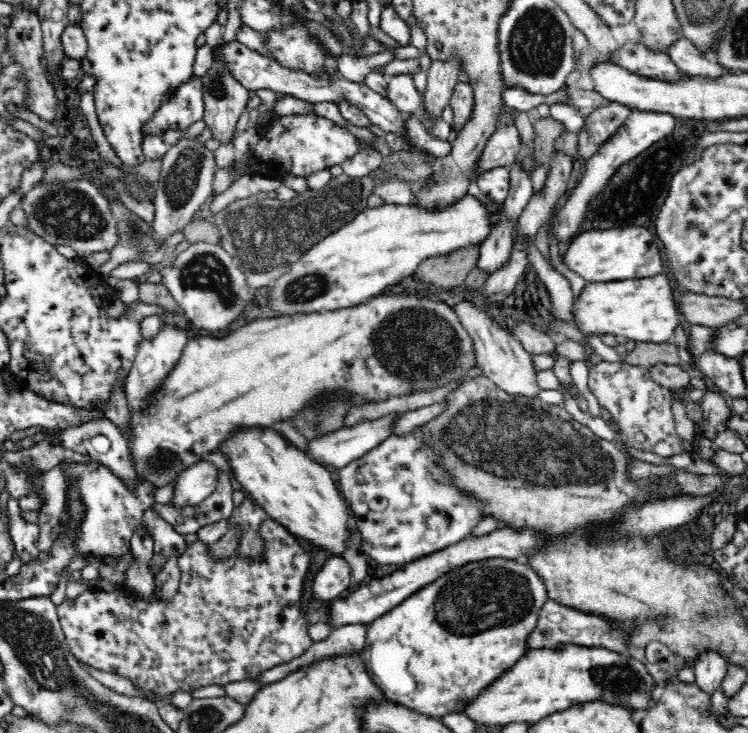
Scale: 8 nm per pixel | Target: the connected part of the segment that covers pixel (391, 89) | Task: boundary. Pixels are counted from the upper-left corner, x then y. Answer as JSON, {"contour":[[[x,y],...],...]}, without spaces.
{"contour":[[[395,74],[388,78],[388,99],[404,115],[418,115],[422,106],[419,90],[410,74]]]}

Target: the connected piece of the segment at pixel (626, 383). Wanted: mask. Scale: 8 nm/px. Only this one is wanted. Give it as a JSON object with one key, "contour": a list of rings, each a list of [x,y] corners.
{"contour":[[[601,361],[589,367],[587,385],[599,404],[609,410],[619,427],[619,437],[625,446],[652,452],[662,458],[684,452],[671,411],[669,390],[651,377],[649,369],[625,361]]]}

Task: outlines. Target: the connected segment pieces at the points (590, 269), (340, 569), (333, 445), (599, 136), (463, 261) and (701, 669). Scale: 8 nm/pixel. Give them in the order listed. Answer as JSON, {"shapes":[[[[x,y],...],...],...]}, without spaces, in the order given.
{"shapes":[[[[642,226],[608,228],[584,232],[570,240],[562,252],[563,263],[587,283],[642,279],[666,272],[662,246],[652,232]]],[[[331,557],[312,581],[313,596],[323,601],[337,599],[350,588],[351,569],[343,557]]],[[[390,413],[390,416],[372,422],[344,426],[316,440],[308,440],[308,456],[322,466],[330,464],[339,470],[386,440],[392,434],[392,426],[402,415]]],[[[608,102],[608,106],[596,108],[592,114],[584,117],[585,123],[578,132],[577,154],[584,159],[598,152],[604,141],[610,140],[617,128],[620,128],[633,110],[625,104]]],[[[474,244],[446,256],[426,258],[417,268],[418,279],[426,284],[432,283],[432,286],[444,291],[461,286],[475,267],[479,246],[480,244]]],[[[704,652],[698,656],[695,672],[695,684],[709,696],[712,696],[722,685],[727,670],[731,668],[731,663],[718,652]]]]}

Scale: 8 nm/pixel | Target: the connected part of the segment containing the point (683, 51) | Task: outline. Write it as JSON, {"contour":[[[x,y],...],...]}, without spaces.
{"contour":[[[684,36],[680,40],[676,40],[666,50],[666,53],[676,63],[676,67],[689,76],[718,78],[718,76],[724,76],[724,74],[730,73],[728,69],[721,67],[715,60],[700,53],[696,49],[696,45]]]}

